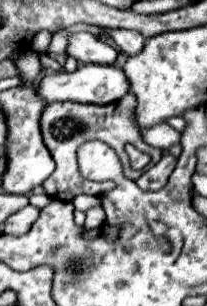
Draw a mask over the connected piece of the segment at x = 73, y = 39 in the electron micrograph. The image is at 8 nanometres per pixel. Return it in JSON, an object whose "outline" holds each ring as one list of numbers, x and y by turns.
{"outline":[[73,32,69,34,67,54,83,64,115,64,119,52,101,38,95,38,93,34]]}

